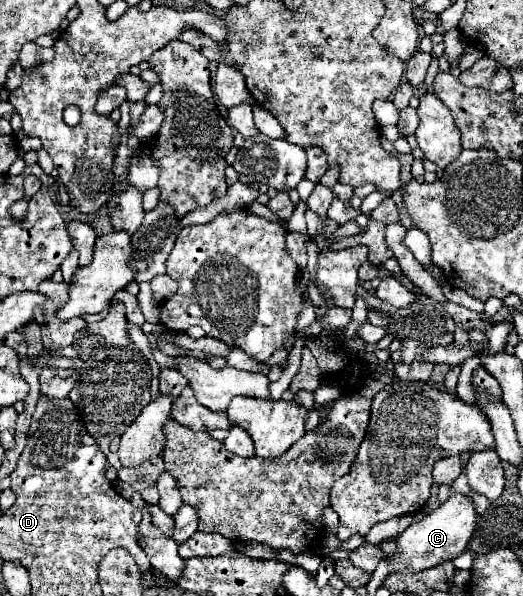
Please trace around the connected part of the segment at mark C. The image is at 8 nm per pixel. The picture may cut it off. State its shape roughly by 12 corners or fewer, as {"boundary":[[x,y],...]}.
{"boundary":[[451,493],[397,537],[395,571],[415,573],[467,551],[477,511]]}

